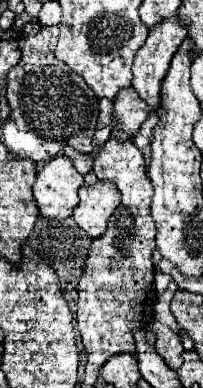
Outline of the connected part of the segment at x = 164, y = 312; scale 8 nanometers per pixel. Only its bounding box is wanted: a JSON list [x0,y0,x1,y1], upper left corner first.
[154,280,178,331]

